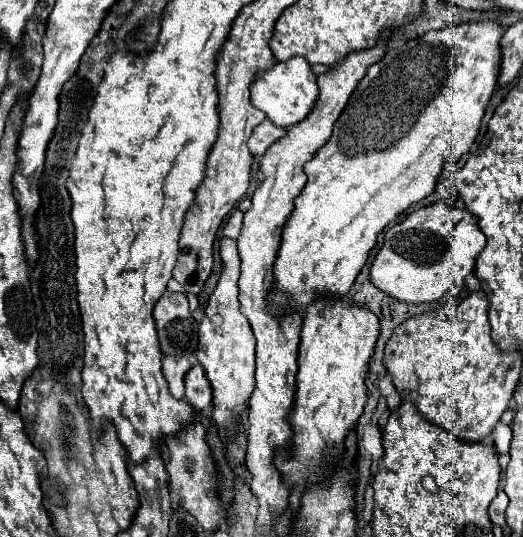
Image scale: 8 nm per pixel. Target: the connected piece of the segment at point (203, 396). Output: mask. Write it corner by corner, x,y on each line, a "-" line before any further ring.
193,364
185,376
185,398
205,412
213,406
213,390
201,364

